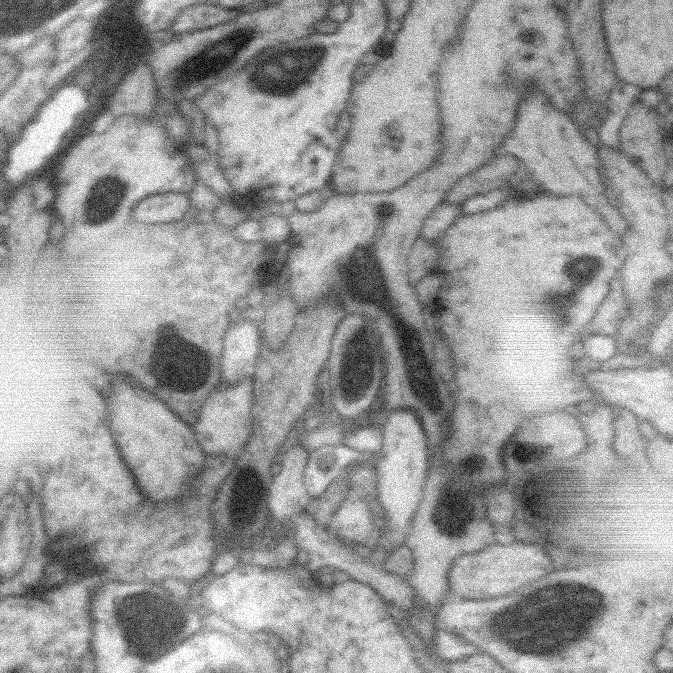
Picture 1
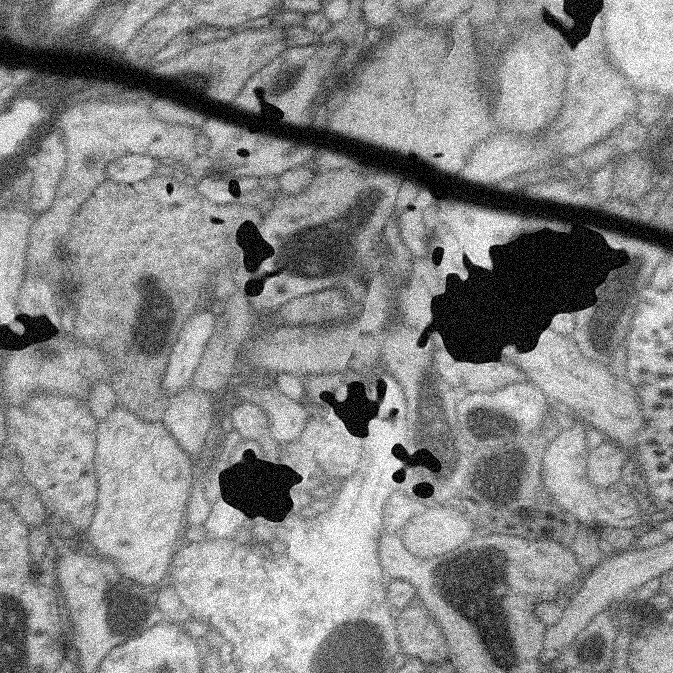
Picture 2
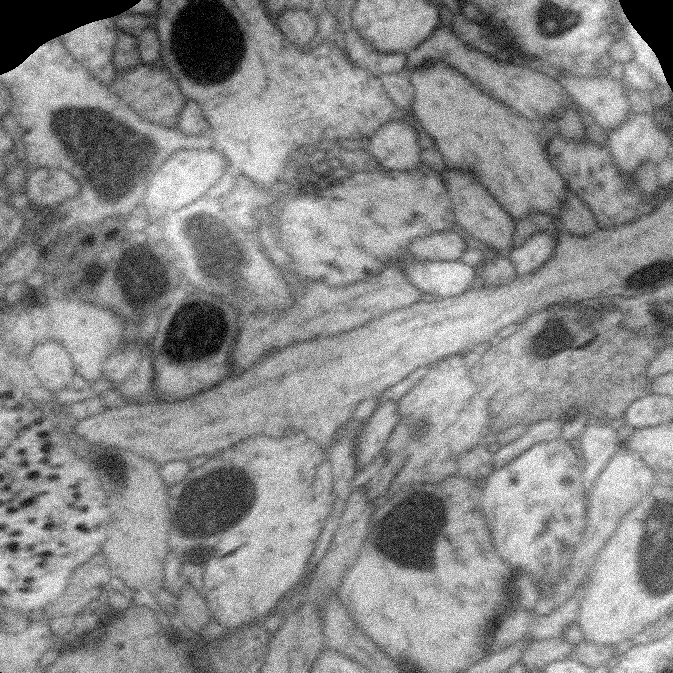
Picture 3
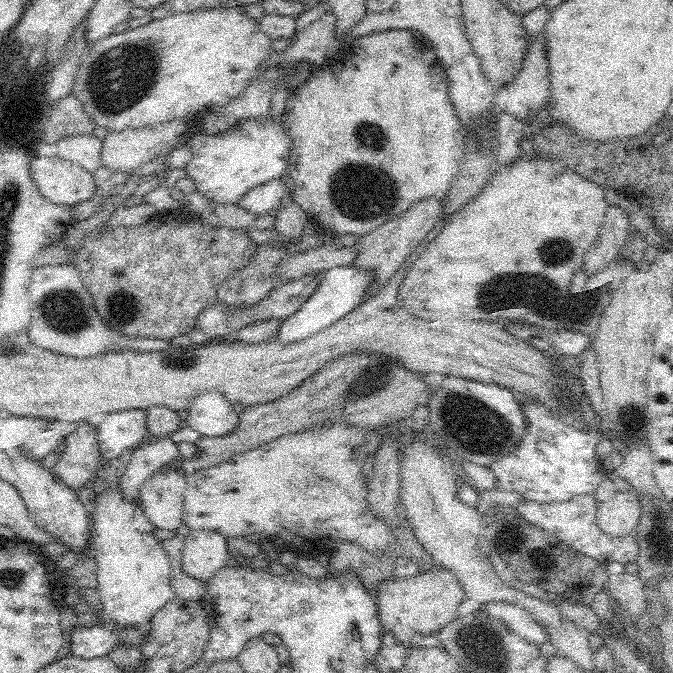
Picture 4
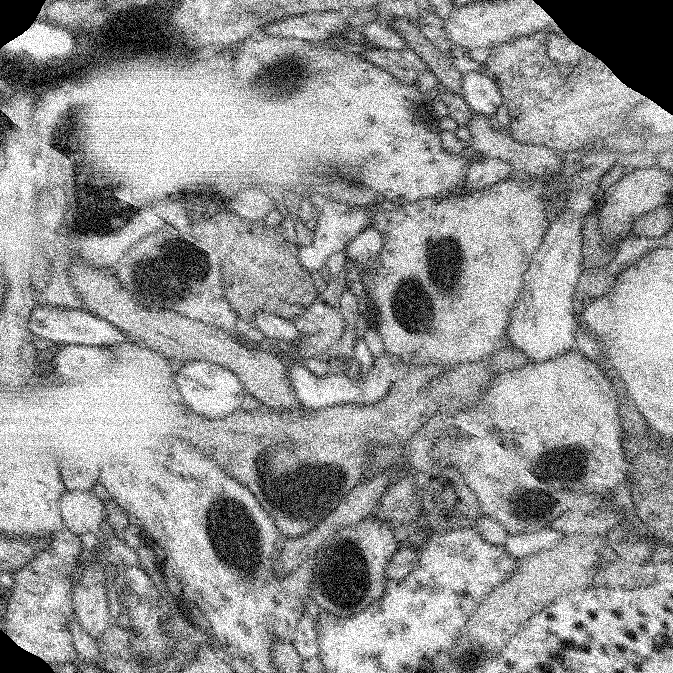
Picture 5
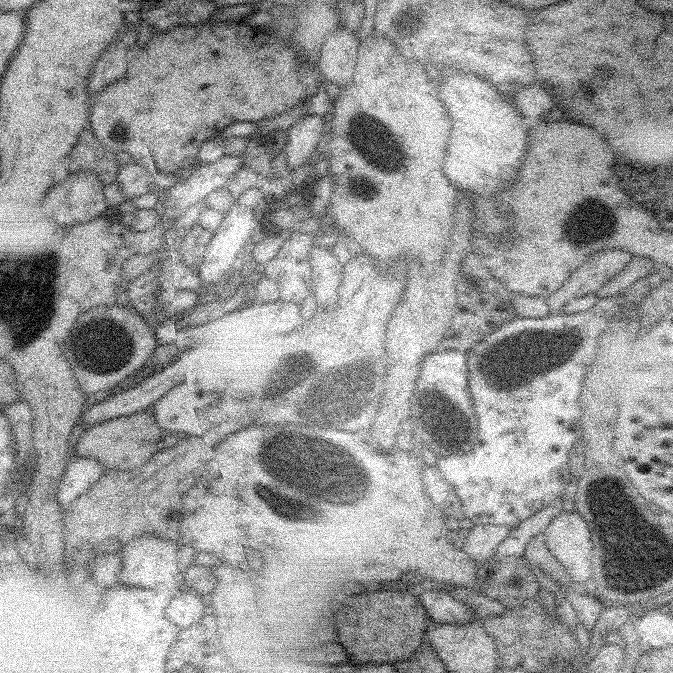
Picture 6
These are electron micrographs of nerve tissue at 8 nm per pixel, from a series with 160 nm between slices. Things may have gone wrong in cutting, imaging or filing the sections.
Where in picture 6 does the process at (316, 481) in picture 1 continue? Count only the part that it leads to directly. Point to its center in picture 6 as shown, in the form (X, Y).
(195, 379)

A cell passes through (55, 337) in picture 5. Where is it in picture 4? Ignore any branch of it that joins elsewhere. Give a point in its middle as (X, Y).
(11, 438)

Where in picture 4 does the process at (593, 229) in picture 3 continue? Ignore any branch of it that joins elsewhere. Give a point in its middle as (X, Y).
(78, 464)

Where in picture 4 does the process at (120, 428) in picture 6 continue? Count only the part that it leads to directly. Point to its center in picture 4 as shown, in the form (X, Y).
(160, 422)

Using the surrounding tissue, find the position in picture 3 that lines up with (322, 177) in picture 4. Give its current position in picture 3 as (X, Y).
(453, 502)

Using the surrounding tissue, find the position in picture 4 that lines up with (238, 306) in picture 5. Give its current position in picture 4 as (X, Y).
(138, 327)

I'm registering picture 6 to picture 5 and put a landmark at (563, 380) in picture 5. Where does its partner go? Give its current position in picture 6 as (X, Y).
(542, 161)

